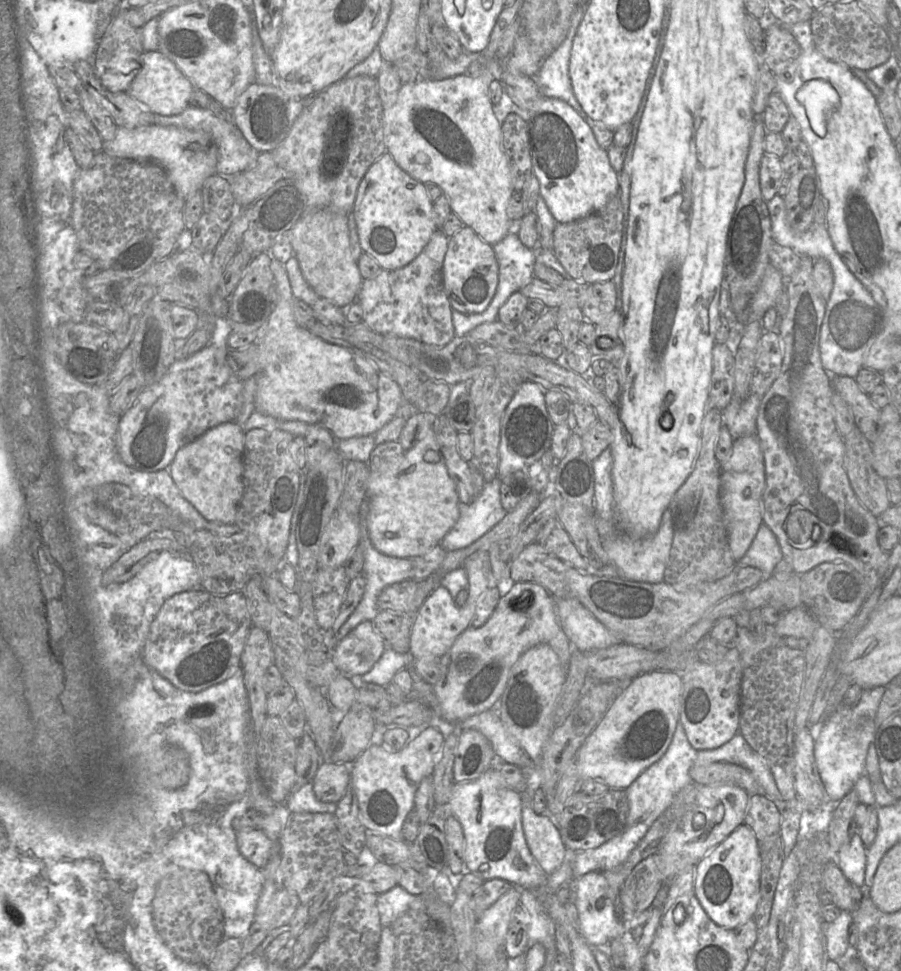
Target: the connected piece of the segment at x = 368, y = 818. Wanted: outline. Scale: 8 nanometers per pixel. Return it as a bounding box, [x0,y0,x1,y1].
[350,727,445,841]

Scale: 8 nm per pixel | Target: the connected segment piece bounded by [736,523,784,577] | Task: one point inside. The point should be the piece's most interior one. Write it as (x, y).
(764, 553)

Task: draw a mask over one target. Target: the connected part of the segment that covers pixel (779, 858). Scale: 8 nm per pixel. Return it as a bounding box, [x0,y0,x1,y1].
[753,833,784,929]

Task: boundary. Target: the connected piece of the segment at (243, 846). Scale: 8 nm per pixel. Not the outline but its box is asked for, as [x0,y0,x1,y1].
[236,829,274,870]

